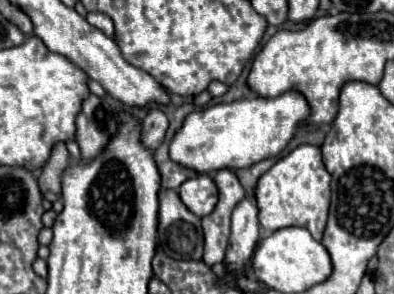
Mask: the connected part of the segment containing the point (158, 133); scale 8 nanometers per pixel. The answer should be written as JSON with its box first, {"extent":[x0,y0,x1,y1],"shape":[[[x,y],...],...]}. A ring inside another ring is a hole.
{"extent":[142,107,168,149],"shape":[[[152,107],[148,111],[148,115],[144,117],[144,123],[142,123],[142,143],[148,149],[156,149],[162,143],[166,129],[168,129],[166,113],[158,107]]]}

